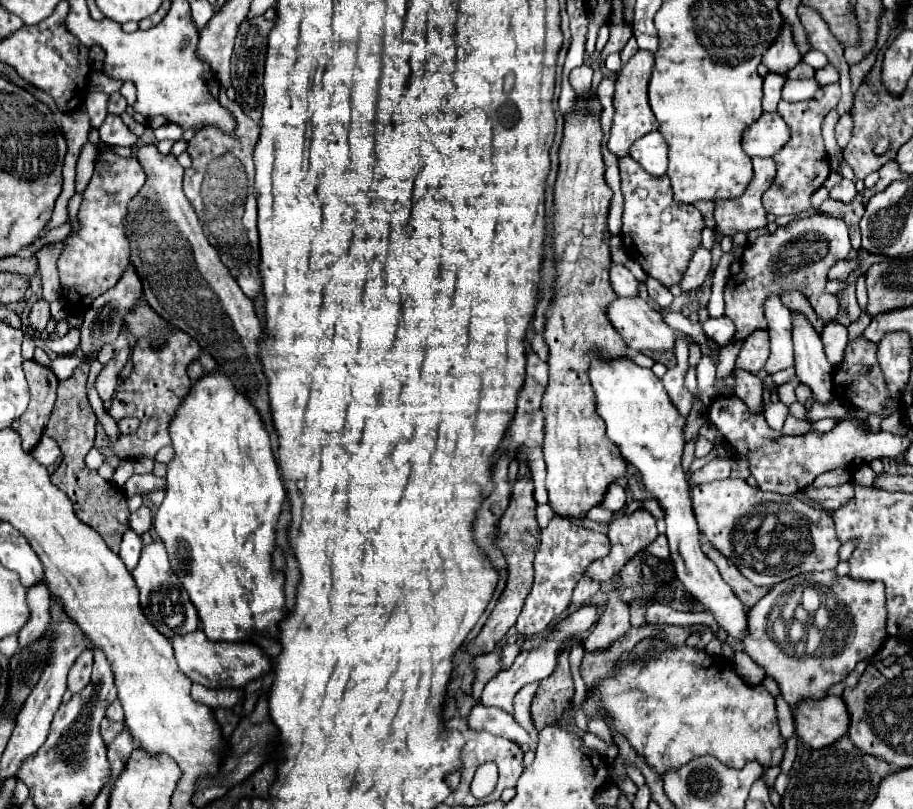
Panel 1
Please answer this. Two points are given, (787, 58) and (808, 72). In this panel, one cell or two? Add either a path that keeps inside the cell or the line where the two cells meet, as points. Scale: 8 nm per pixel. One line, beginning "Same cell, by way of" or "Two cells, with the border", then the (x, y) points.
Two cells, with the border (786, 76), (786, 73), (788, 73), (790, 69), (793, 69), (802, 60)

